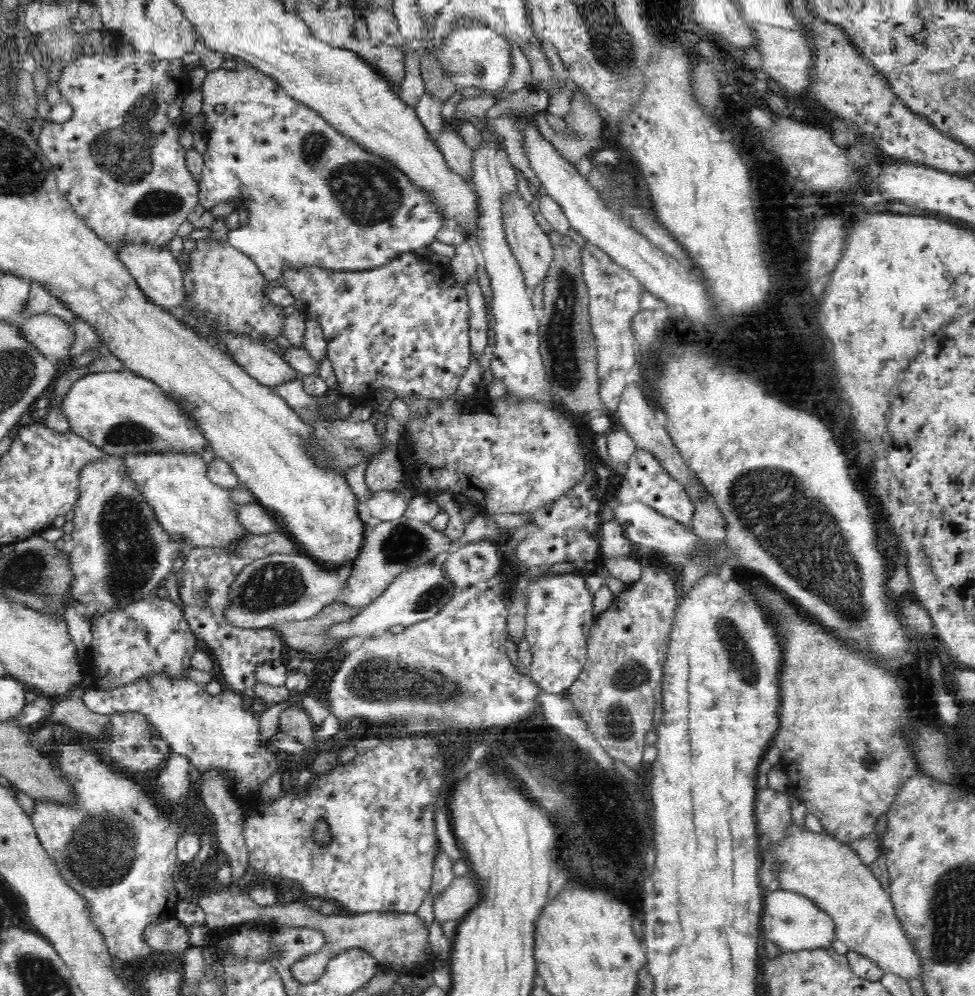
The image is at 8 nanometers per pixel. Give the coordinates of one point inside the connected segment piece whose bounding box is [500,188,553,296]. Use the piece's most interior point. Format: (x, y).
(532, 248)

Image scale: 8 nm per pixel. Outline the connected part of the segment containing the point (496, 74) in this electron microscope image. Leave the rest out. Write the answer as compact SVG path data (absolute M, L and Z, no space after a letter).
M462 19L456 22L453 27L454 32L450 34L450 38L447 40L447 44L440 51L435 51L435 54L440 63L444 65L444 69L448 71L448 75L452 78L452 83L456 85L456 92L460 93L462 88L467 86L473 86L478 90L484 90L488 94L494 96L494 92L498 90L504 90L504 86L510 81L512 77L512 57L511 57L511 45L500 36L500 33L492 30L488 26L484 26L480 20L466 20Z

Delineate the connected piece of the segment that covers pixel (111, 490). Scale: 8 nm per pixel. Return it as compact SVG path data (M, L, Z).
M105 453L96 460L86 462L80 470L78 483L80 496L69 516L74 520L74 530L72 540L67 545L67 559L72 573L68 601L73 602L88 624L92 624L100 616L100 608L106 608L106 612L123 611L132 604L150 599L152 594L157 595L164 578L174 571L174 558L186 551L180 541L162 527L154 507L148 503L140 486L132 479L124 458Z

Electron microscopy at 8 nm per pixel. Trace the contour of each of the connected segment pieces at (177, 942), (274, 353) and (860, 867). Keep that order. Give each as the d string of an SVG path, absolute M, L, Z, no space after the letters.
M175 917L151 924L147 929L146 939L156 952L180 953L191 948L188 943L188 932L180 929Z
M224 334L222 339L228 345L237 364L256 382L262 383L262 386L268 386L273 390L282 384L303 380L304 375L294 369L275 347L232 334Z
M790 824L788 832L786 832L786 838L774 850L774 855L778 855L780 861L782 861L782 868L776 876L780 882L779 888L807 896L816 903L816 906L828 913L836 923L837 938L850 951L858 952L861 956L872 960L872 963L876 964L881 970L903 980L921 980L925 976L923 961L915 946L915 941L903 928L900 917L896 915L892 897L882 888L878 878L852 850L852 847L840 842L828 833L812 832L806 827Z

